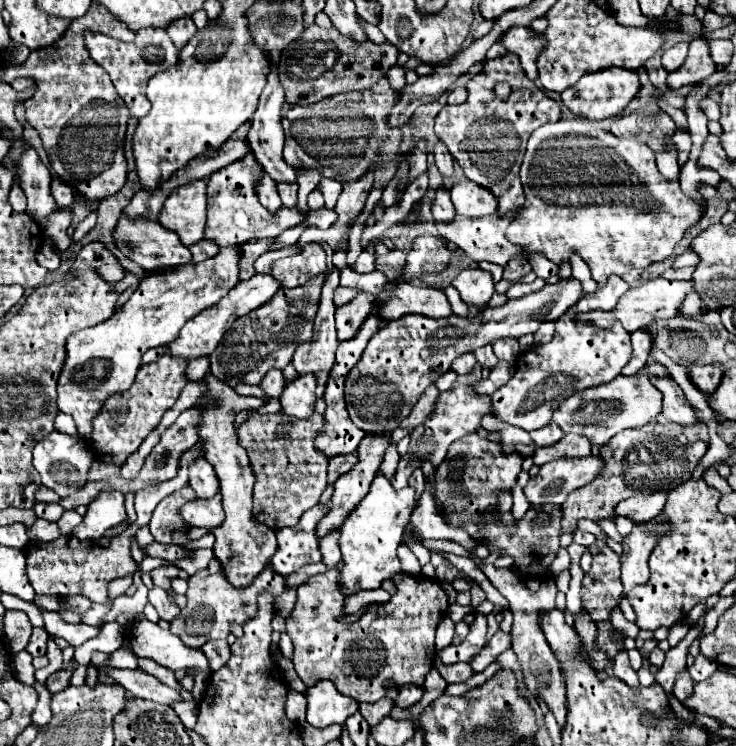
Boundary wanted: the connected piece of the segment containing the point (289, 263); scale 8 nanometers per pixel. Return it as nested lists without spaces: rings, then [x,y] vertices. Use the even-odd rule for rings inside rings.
[[[309,242],[307,246],[303,246],[303,252],[299,256],[275,260],[271,264],[271,272],[275,276],[281,276],[285,288],[301,286],[307,280],[327,272],[327,254],[319,242]]]

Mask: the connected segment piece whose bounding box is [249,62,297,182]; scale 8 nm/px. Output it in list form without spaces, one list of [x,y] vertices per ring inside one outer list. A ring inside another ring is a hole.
[[[271,62],[269,64],[269,74],[267,74],[267,84],[259,96],[259,106],[253,114],[253,126],[249,130],[249,146],[251,152],[257,156],[265,172],[275,180],[275,182],[295,182],[295,170],[283,160],[283,144],[285,144],[285,132],[281,126],[281,108],[285,104],[285,90],[279,78],[279,64]]]

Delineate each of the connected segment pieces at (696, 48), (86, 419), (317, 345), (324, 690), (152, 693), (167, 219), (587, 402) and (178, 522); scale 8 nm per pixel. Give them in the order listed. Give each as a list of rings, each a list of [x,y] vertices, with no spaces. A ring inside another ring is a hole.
[[[697,38],[689,44],[689,54],[687,60],[683,62],[681,68],[673,70],[667,76],[669,90],[679,90],[681,86],[693,86],[705,78],[709,78],[717,70],[711,54],[709,54],[709,44],[707,38]]]
[[[229,246],[221,248],[217,256],[197,264],[147,272],[133,296],[119,306],[109,320],[69,336],[65,346],[67,362],[57,384],[57,406],[61,412],[73,416],[77,434],[83,440],[91,440],[93,420],[101,414],[107,396],[131,388],[141,366],[141,354],[147,348],[173,342],[187,320],[209,308],[209,304],[217,304],[217,300],[237,284],[239,260],[241,246]]]
[[[333,268],[327,276],[325,276],[325,284],[323,284],[323,294],[321,294],[321,302],[319,302],[319,312],[315,318],[315,336],[311,340],[311,344],[301,344],[301,348],[297,348],[297,352],[293,354],[293,366],[297,368],[299,374],[315,374],[317,376],[317,398],[323,398],[325,392],[325,384],[329,378],[329,372],[335,364],[335,350],[337,350],[337,332],[335,332],[335,302],[333,302],[333,294],[339,286],[339,268]]]
[[[317,680],[305,690],[307,722],[317,728],[329,724],[343,724],[359,708],[357,700],[343,696],[331,680]]]
[[[94,666],[99,672],[105,671],[113,680],[117,680],[119,684],[125,684],[127,690],[133,694],[133,696],[139,696],[139,698],[147,698],[147,700],[153,700],[157,704],[165,704],[165,706],[171,706],[173,700],[179,700],[179,694],[175,690],[171,690],[169,686],[165,686],[163,682],[159,682],[157,678],[145,674],[143,670],[135,668],[135,670],[117,670],[117,668],[111,668],[111,666]]]
[[[193,180],[193,184],[185,184],[171,192],[171,196],[165,200],[159,222],[167,228],[173,228],[185,246],[197,244],[205,236],[205,208],[207,208],[207,196],[205,196],[205,180]]]
[[[659,362],[647,364],[639,374],[633,374],[633,376],[621,374],[607,384],[575,392],[557,408],[557,412],[553,414],[553,422],[559,424],[563,432],[587,436],[593,446],[607,444],[617,432],[621,432],[625,428],[643,428],[661,414],[663,394],[653,386],[653,382],[651,382],[653,376],[671,378],[669,370],[663,364],[659,364]]]
[[[185,486],[159,502],[159,506],[153,512],[151,524],[149,524],[149,530],[157,542],[161,542],[161,544],[187,544],[187,542],[191,542],[189,532],[195,526],[187,524],[183,520],[183,516],[179,514],[179,510],[183,508],[183,504],[193,502],[193,500],[197,500],[195,490],[191,486]]]

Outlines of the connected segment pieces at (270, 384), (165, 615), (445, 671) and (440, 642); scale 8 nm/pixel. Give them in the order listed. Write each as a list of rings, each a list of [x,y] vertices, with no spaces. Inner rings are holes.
[[[271,369],[259,382],[259,388],[267,392],[271,398],[279,398],[279,394],[283,392],[283,384],[285,384],[285,378],[281,370]]]
[[[161,588],[149,590],[149,602],[155,606],[155,610],[161,616],[161,620],[173,622],[177,618],[177,614],[179,614],[179,608],[169,602],[169,598],[165,596],[165,592],[161,592]]]
[[[435,664],[435,668],[439,670],[439,674],[445,680],[457,680],[457,682],[465,682],[473,676],[473,670],[469,664],[451,664],[449,668],[445,668],[445,664]]]
[[[445,616],[445,620],[441,620],[441,624],[437,626],[437,648],[445,648],[451,644],[455,634],[455,624],[449,616]]]

